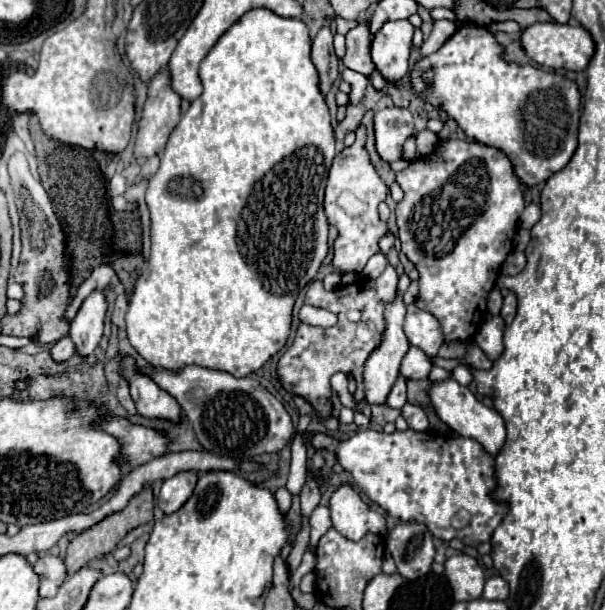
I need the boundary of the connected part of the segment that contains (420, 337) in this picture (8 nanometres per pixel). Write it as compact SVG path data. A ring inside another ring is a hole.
M408 305L404 333L410 341L410 345L420 347L428 357L436 355L440 345L444 343L444 335L442 335L442 329L438 325L438 319L432 313L418 309L416 305Z

